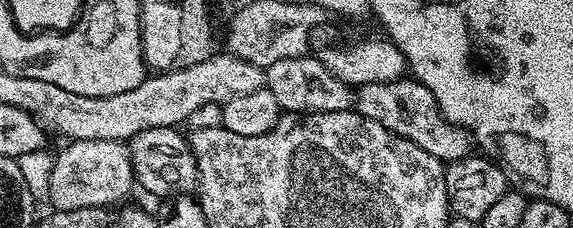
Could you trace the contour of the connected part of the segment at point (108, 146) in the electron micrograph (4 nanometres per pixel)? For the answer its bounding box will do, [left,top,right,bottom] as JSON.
[47,140,134,210]

